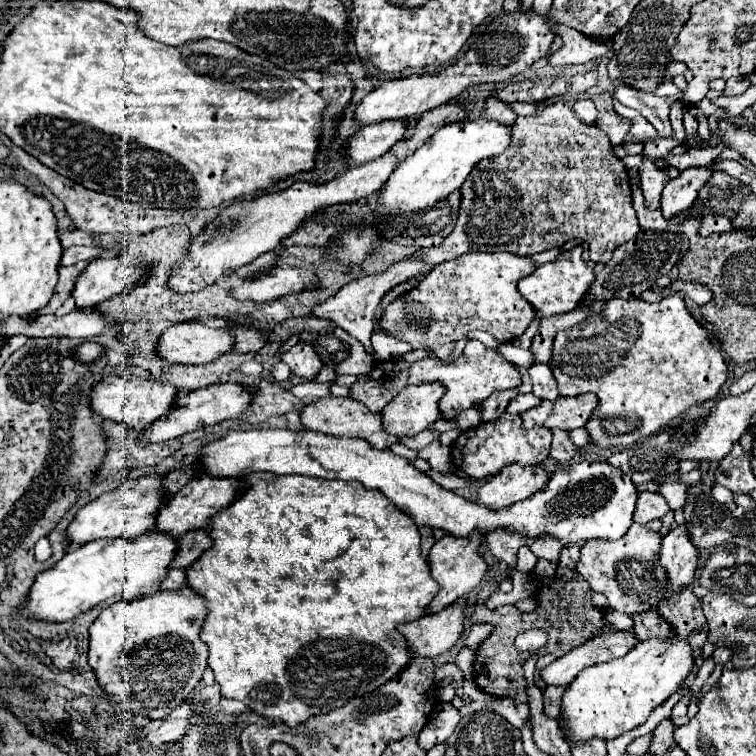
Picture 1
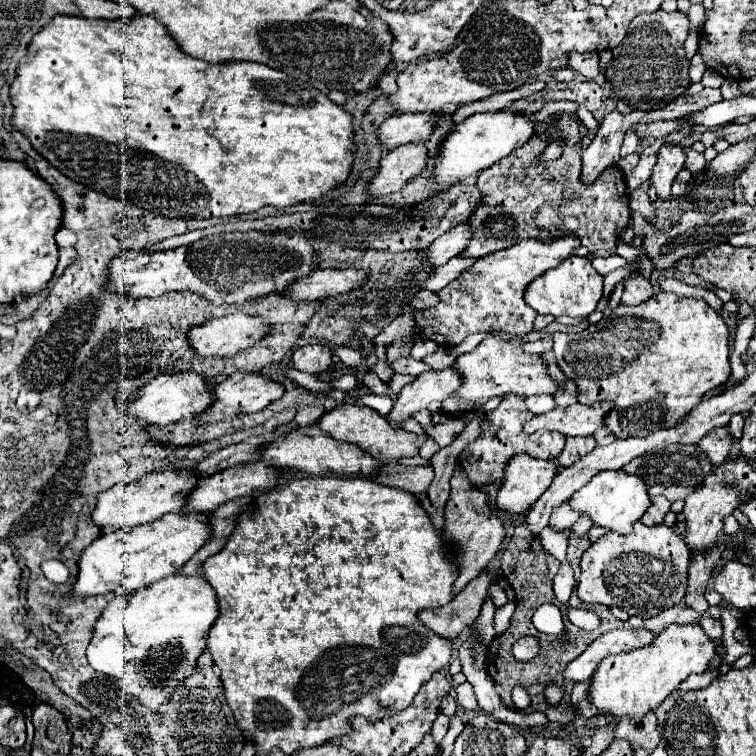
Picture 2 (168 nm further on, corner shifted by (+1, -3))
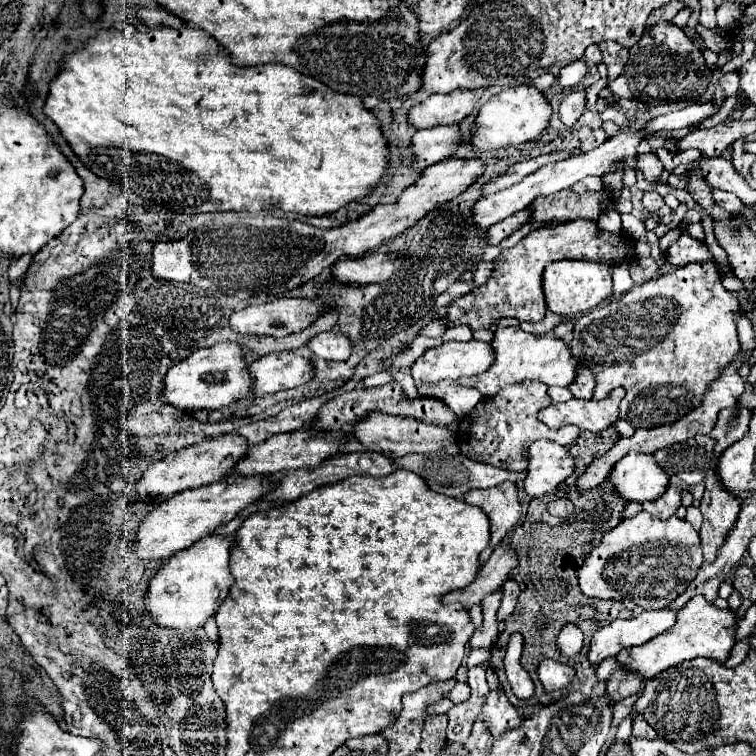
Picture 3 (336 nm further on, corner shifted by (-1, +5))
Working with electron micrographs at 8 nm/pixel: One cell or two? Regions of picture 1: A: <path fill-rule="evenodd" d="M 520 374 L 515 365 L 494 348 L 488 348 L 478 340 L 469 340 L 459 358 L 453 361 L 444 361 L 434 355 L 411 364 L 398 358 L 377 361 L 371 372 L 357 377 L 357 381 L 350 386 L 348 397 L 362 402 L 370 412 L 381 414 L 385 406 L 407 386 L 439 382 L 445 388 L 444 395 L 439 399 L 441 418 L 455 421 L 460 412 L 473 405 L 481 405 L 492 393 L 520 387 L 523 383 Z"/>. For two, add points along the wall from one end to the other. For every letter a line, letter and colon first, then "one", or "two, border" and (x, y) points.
A: one

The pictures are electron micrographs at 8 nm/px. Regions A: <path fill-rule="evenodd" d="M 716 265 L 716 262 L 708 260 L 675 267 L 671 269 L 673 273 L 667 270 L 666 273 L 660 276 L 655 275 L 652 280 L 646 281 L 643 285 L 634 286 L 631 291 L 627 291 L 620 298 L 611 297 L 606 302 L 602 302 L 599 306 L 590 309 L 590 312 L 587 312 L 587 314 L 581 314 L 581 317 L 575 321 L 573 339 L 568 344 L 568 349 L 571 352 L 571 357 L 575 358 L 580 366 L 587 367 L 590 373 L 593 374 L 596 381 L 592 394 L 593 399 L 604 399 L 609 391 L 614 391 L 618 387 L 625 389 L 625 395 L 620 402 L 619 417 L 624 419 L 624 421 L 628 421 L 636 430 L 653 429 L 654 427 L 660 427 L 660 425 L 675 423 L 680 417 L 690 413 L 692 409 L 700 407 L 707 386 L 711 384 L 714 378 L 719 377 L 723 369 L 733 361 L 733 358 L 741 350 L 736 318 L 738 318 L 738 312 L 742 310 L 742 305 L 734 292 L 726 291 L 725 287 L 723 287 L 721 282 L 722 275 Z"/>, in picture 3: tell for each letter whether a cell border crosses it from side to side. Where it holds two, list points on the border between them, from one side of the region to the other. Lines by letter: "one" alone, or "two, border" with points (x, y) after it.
A: one

